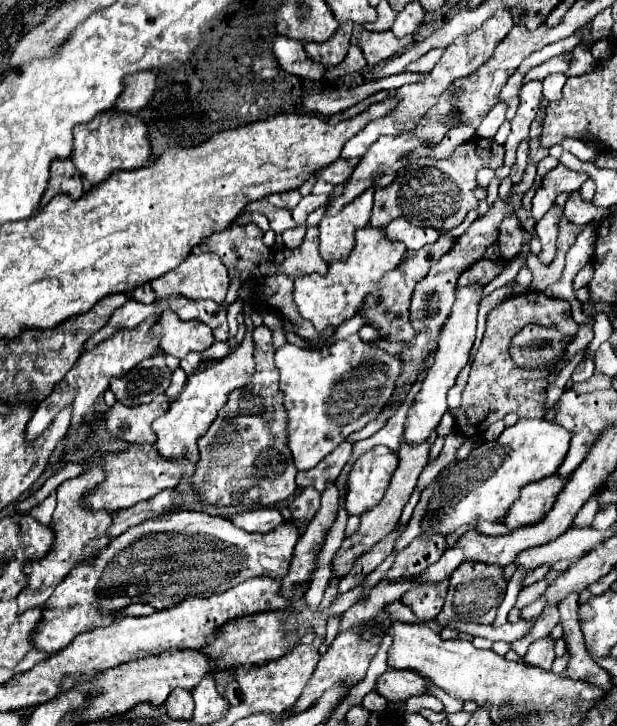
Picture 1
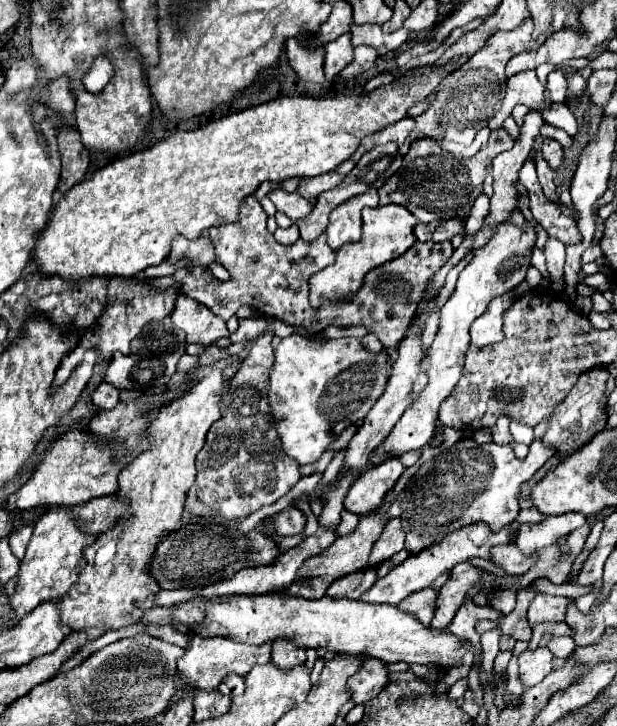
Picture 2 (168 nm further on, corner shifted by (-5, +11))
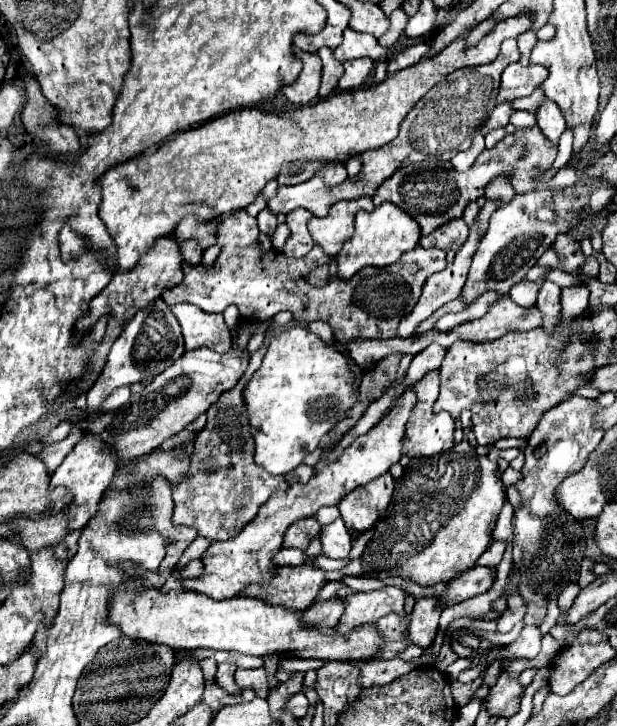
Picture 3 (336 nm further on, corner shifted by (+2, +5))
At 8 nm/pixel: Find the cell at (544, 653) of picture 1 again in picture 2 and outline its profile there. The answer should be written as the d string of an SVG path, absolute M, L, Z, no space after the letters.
M537 647L533 651L525 651L519 655L519 671L521 677L531 677L533 685L543 681L553 671L553 653L547 647Z

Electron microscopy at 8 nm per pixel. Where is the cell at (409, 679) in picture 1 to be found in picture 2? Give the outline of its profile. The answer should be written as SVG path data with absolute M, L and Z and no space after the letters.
M367 657L361 665L361 669L349 679L349 691L351 699L355 703L367 703L369 699L377 697L379 691L389 683L389 671L383 661L377 661L375 657Z

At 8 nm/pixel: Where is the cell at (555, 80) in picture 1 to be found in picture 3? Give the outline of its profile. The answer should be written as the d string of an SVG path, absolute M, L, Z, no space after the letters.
M546 99L546 101L538 107L536 119L538 119L538 127L540 127L540 131L544 133L544 137L546 137L548 141L552 141L554 145L558 145L558 139L560 139L560 135L564 133L566 123L564 123L564 117L562 117L560 109L556 107L556 103L552 103L552 101Z

